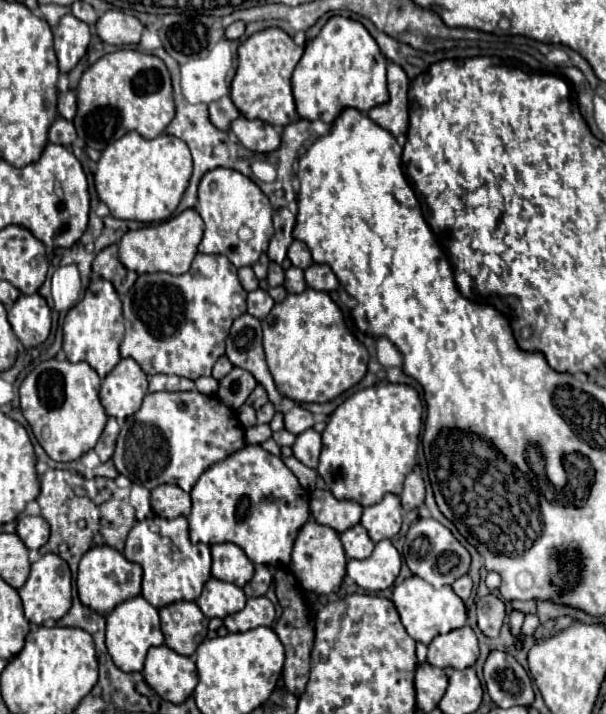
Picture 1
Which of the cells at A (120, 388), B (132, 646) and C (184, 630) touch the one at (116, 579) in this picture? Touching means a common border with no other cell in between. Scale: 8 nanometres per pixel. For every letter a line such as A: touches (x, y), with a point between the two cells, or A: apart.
A: apart
B: touches (120, 603)
C: apart

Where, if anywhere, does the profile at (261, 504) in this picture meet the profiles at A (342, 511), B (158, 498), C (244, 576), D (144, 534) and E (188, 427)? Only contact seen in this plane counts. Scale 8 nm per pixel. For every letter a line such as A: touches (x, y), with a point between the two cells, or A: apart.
A: touches (309, 505)
B: touches (191, 504)
C: touches (238, 547)
D: touches (189, 535)
E: touches (215, 463)

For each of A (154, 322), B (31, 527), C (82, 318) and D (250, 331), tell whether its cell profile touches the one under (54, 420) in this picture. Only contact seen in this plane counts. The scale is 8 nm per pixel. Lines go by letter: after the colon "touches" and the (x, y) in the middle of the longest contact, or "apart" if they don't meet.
A: apart
B: apart
C: touches (87, 362)
D: apart

